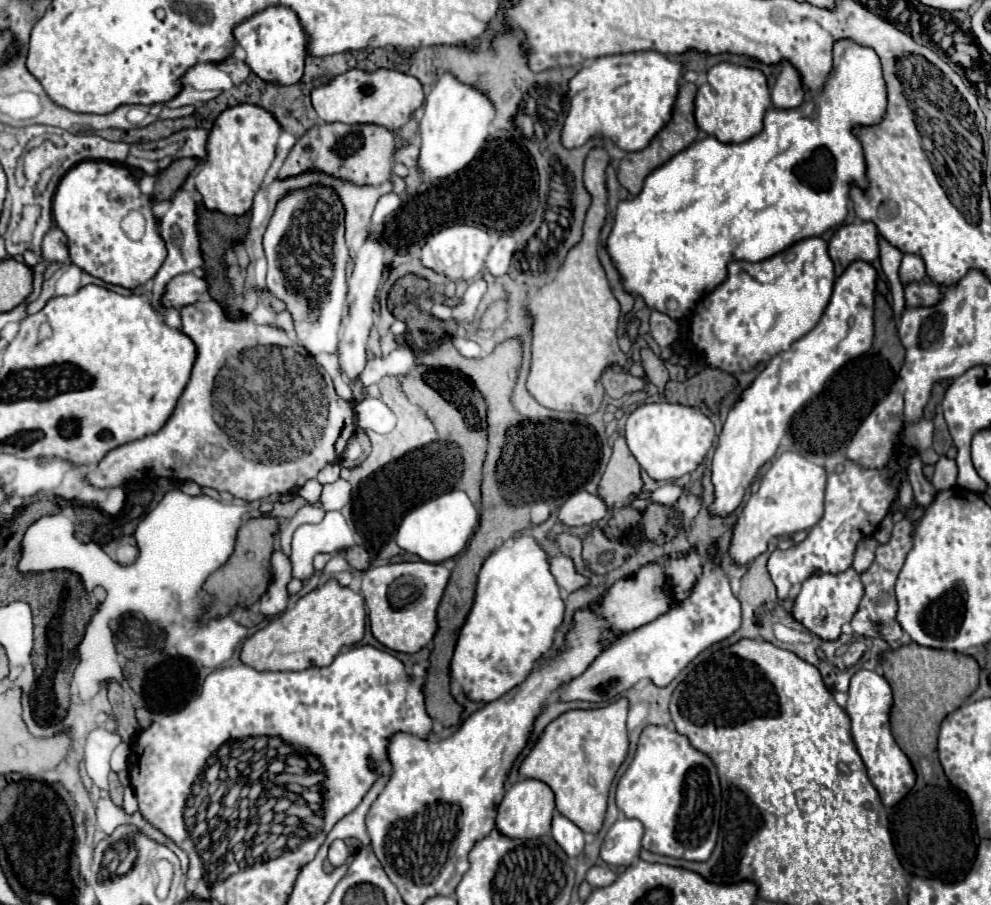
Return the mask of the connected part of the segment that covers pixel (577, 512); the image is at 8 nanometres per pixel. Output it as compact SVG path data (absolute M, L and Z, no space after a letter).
M576 492L572 494L564 506L560 508L560 522L568 526L582 526L582 524L594 524L600 522L604 516L608 516L608 508L604 500L598 494L590 492Z

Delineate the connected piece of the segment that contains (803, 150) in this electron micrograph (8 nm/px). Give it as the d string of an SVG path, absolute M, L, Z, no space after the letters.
M836 40L834 42L834 60L832 60L832 70L828 74L828 80L824 84L822 90L818 90L814 94L812 100L802 102L798 108L790 108L790 110L782 110L782 108L770 108L764 116L764 128L760 134L752 136L746 142L740 144L724 144L714 136L706 136L702 140L696 140L694 144L690 144L686 150L678 152L672 160L668 160L664 166L656 168L644 182L644 188L638 196L634 196L632 200L624 200L618 204L616 210L616 218L614 218L614 226L612 232L608 236L608 254L612 258L612 264L616 266L616 270L622 274L624 280L624 288L628 292L640 294L644 298L644 302L652 308L658 310L666 316L670 316L672 320L684 320L688 318L688 314L692 314L694 306L706 296L710 294L718 284L722 284L722 280L726 280L726 268L728 262L734 260L748 260L748 262L760 262L766 260L782 250L786 250L788 246L792 246L798 240L804 238L812 238L812 236L822 236L826 230L840 226L848 214L848 202L850 202L850 188L858 186L862 190L866 190L868 180L866 180L866 160L864 160L864 150L860 140L854 136L854 128L864 128L864 126L874 126L878 124L878 120L882 120L882 116L886 114L886 82L882 76L882 64L878 54L868 48L868 46L860 46L854 40Z

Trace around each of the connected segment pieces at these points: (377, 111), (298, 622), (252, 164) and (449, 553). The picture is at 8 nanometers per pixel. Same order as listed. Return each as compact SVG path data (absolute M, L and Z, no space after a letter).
M352 68L314 88L310 92L310 104L318 118L322 118L324 122L380 124L390 130L396 130L412 116L412 112L416 112L424 104L424 88L418 78L398 70L378 68L374 72L368 72Z
M328 580L328 582L320 584L320 586L316 586L316 588L314 588L312 592L308 592L306 596L302 596L292 608L288 608L284 614L280 614L278 618L274 618L266 628L262 628L262 630L258 630L254 636L250 636L250 638L242 644L242 662L248 664L248 666L252 666L252 668L256 668L256 670L306 670L306 668L310 668L310 666L328 666L328 664L336 658L336 654L340 652L342 646L352 646L352 644L360 642L360 640L364 638L364 632L366 632L366 606L364 606L364 596L362 596L360 592L348 588L348 586L342 586L338 580Z
M238 104L218 116L208 138L208 158L196 174L196 190L210 212L242 216L250 210L254 194L274 162L274 146L280 132L280 124L274 116L252 104Z
M452 490L408 512L396 530L396 544L410 554L416 554L424 562L438 564L458 556L466 548L476 526L478 526L478 510L474 508L466 492Z

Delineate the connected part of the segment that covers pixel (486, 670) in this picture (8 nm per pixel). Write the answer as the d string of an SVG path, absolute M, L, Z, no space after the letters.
M522 534L518 538L508 540L504 546L494 550L482 564L474 606L460 630L460 638L454 650L450 666L452 680L462 682L462 688L470 700L498 700L502 694L524 682L534 662L540 660L552 648L554 634L562 626L562 620L564 600L560 586L556 584L550 572L550 558L546 556L544 548L530 534Z

